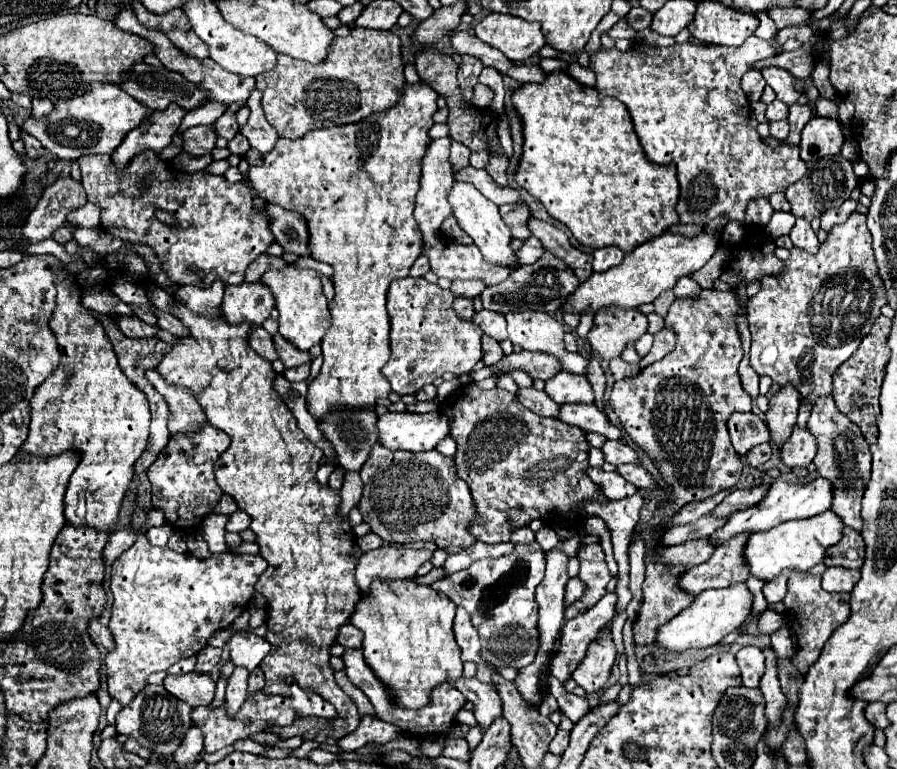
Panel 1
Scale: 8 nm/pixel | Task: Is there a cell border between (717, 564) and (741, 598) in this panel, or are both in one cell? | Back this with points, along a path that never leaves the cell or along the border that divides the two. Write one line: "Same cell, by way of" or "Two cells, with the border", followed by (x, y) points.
Two cells, with the border (694, 597), (698, 596), (699, 594), (701, 594), (701, 592), (704, 592), (705, 590), (726, 588), (727, 586), (734, 586), (735, 584), (746, 583)

